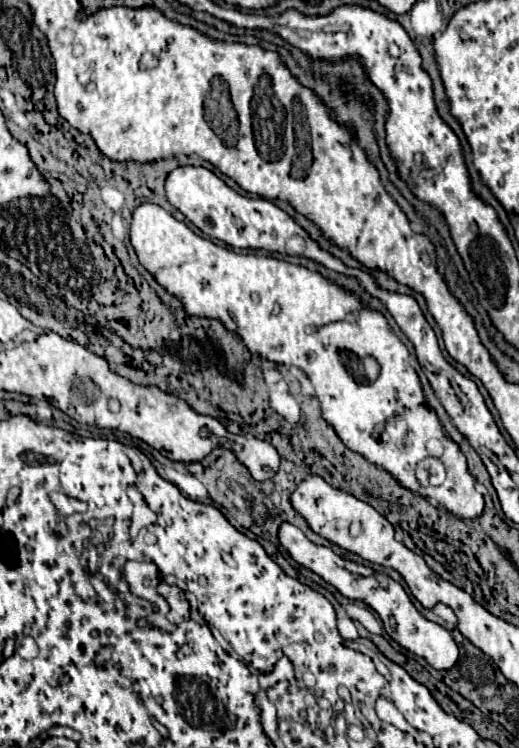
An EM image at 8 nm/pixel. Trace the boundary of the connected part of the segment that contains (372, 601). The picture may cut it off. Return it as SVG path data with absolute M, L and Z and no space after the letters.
M284 522L278 527L278 539L280 539L280 545L288 551L288 555L296 563L300 563L302 567L314 571L324 581L332 583L344 597L354 599L354 601L362 599L364 603L368 603L380 615L388 635L400 647L412 651L418 657L424 657L434 669L450 669L458 661L458 645L452 639L452 635L444 627L440 627L438 623L432 623L432 621L424 619L420 615L420 611L414 607L414 603L410 601L410 597L406 595L406 591L402 589L400 583L388 579L386 585L380 585L376 581L378 573L372 571L369 566L358 565L358 563L342 565L340 561L336 561L338 555L332 553L330 548L312 543L310 539L306 539L306 535L298 527L288 522Z

